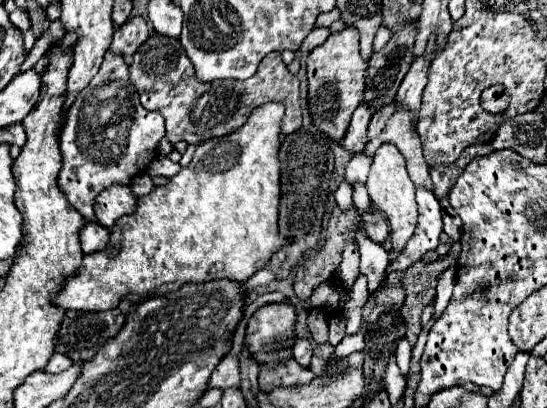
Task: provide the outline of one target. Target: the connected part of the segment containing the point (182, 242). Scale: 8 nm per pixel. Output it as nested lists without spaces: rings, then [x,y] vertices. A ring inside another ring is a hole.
[[[267,103],[257,107],[247,123],[227,137],[199,143],[187,167],[183,167],[167,185],[155,187],[149,195],[139,197],[135,213],[117,219],[111,227],[111,243],[105,251],[85,255],[77,275],[67,279],[65,289],[53,299],[61,309],[75,311],[109,311],[129,293],[143,297],[159,297],[181,289],[185,283],[207,283],[217,279],[247,281],[267,259],[279,249],[283,237],[277,231],[279,213],[279,123],[283,119],[283,103]]]

